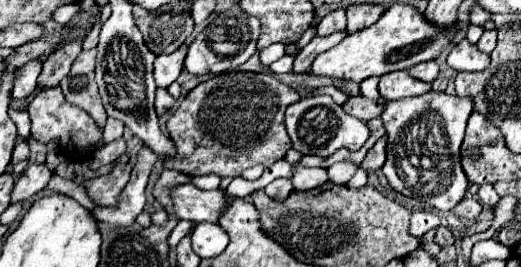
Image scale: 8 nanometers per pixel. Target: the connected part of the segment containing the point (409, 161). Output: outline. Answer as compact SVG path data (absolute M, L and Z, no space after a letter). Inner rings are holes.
M429 91L419 97L405 97L397 101L385 99L381 121L387 131L387 161L383 165L383 173L389 185L401 195L429 203L439 211L453 209L465 197L469 185L461 167L459 147L471 113L473 99L449 95L445 91ZM423 159L431 161L429 169L423 167Z

